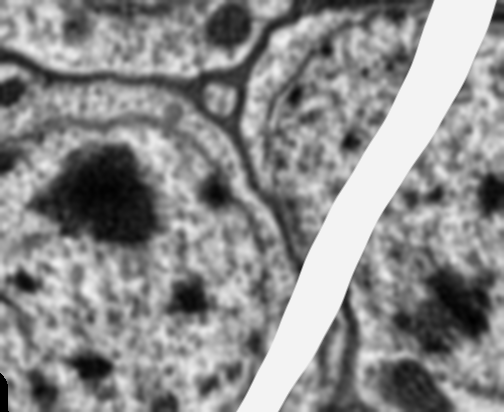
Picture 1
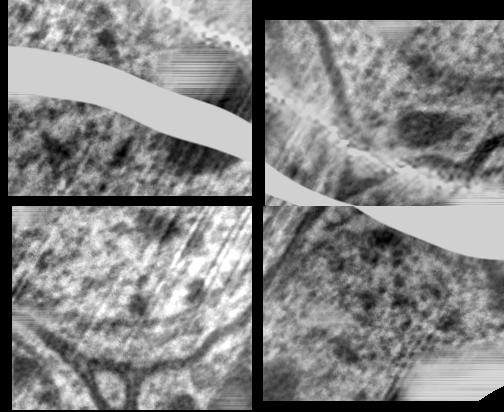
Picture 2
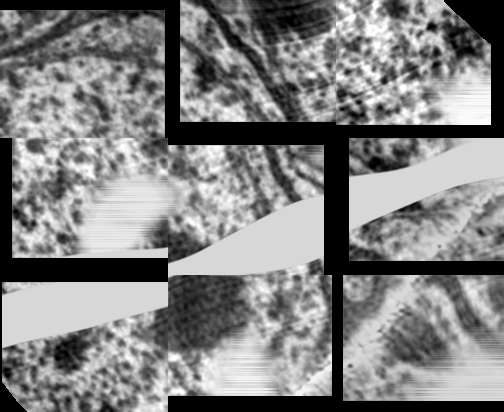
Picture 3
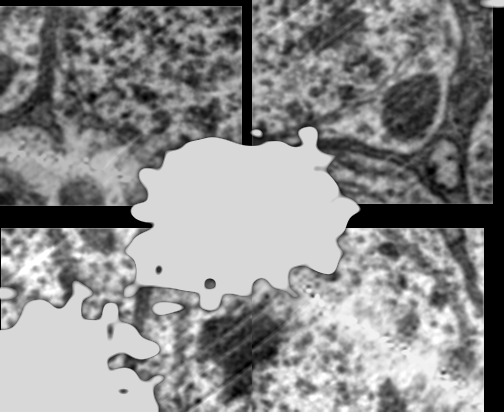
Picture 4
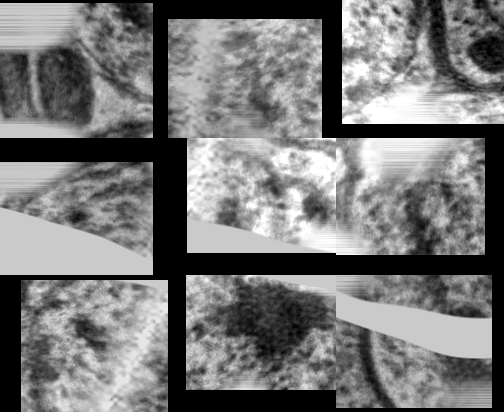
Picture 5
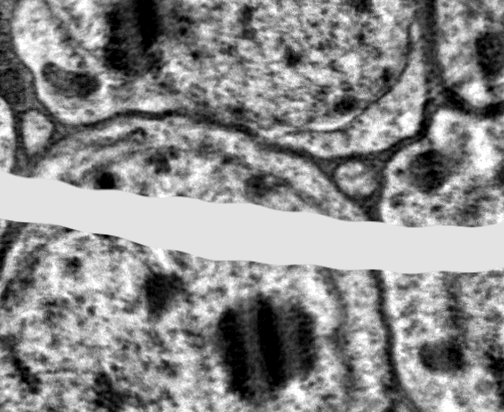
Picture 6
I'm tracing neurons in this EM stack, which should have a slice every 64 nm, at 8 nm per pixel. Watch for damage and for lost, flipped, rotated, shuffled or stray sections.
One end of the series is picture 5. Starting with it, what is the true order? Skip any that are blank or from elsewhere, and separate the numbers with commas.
5, 4, 1, 6, 2, 3

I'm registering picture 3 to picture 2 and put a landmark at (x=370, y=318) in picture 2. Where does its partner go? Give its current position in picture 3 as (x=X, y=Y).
(x=358, y=88)

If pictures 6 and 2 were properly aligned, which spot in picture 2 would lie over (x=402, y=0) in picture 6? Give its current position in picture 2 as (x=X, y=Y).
(x=489, y=302)

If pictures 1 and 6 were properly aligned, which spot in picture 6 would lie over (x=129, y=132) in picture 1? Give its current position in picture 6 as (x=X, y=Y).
(x=325, y=314)

